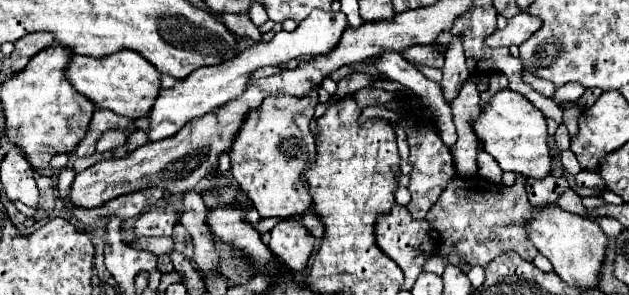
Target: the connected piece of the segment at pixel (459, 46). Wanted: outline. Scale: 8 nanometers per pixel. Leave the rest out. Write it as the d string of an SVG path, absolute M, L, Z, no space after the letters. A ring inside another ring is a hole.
M453 38L447 44L447 52L445 52L445 66L443 66L443 80L441 80L441 88L443 88L443 96L447 102L451 102L461 84L467 80L469 70L465 64L465 56L463 56L463 42L461 38Z

